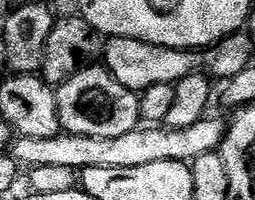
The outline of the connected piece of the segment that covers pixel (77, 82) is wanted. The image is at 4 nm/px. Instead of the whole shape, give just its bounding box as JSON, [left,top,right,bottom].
[56,65,141,137]

